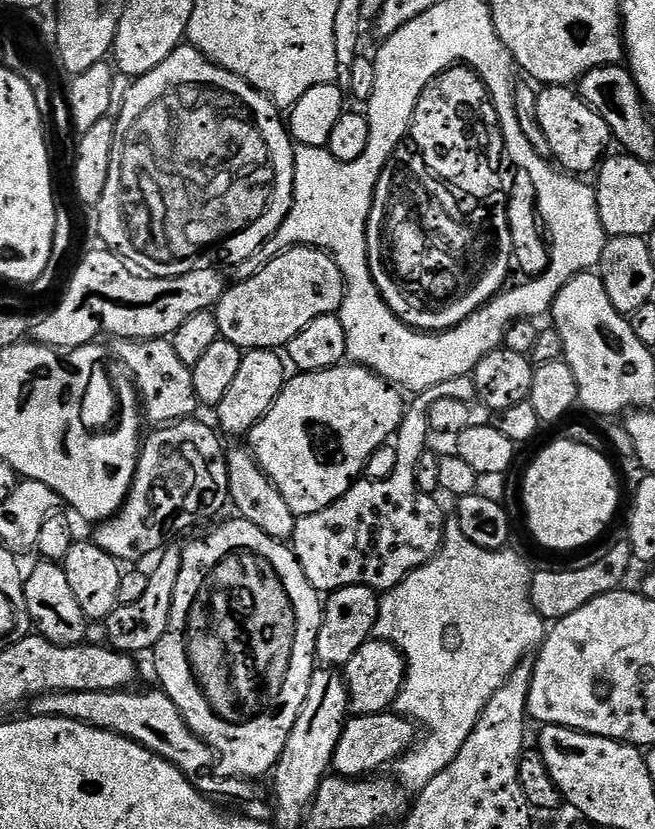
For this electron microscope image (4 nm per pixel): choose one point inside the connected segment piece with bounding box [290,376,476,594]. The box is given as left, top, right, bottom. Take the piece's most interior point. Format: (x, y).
(380, 531)

